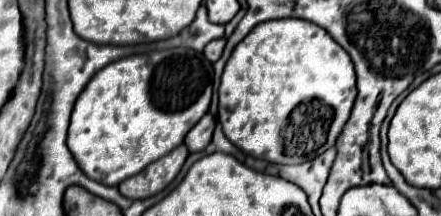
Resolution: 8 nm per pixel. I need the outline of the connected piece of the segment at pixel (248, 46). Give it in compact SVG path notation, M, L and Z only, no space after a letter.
M296 18L270 20L258 24L234 48L234 54L226 62L218 94L218 122L234 146L268 162L300 164L334 146L356 98L356 74L348 52L324 28Z

